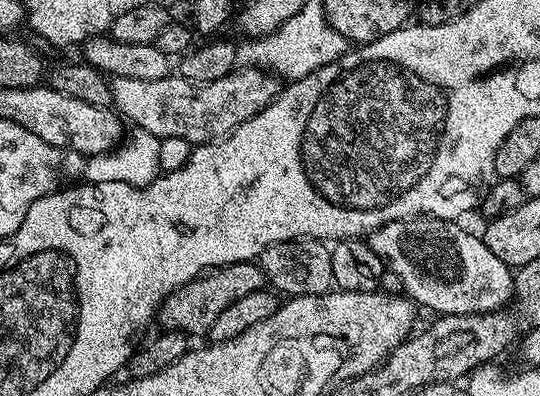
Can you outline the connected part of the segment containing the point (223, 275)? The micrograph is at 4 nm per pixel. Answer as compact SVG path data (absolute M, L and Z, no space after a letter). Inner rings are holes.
M254 261L221 266L217 270L208 271L200 278L195 278L165 298L159 308L157 320L166 330L181 331L188 336L205 336L210 333L217 316L221 316L221 312L225 312L229 304L237 304L241 296L249 296L249 292L262 290L267 285L263 270Z

